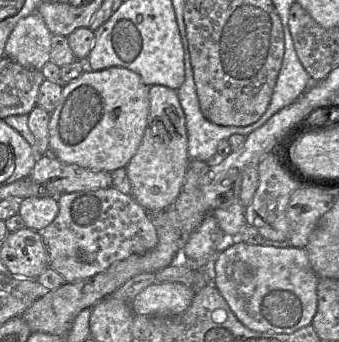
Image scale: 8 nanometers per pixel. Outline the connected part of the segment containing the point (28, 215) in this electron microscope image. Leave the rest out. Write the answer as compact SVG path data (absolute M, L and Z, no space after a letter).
M37 196L22 199L18 214L25 227L41 231L55 219L58 212L57 196Z

